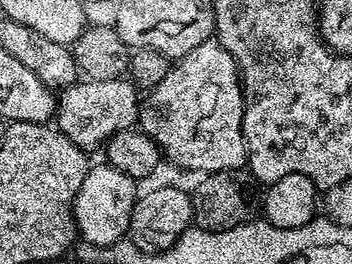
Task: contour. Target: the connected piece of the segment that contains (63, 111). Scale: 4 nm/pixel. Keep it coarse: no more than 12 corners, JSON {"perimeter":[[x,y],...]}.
{"perimeter":[[80,79],[58,93],[57,127],[102,149],[135,128],[130,79]]}

